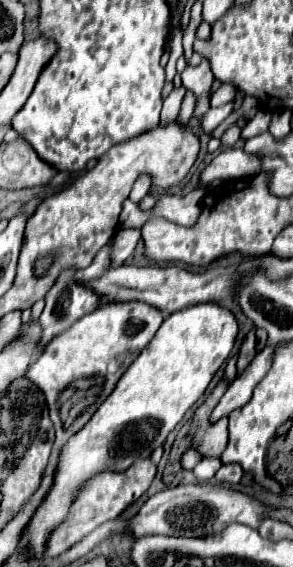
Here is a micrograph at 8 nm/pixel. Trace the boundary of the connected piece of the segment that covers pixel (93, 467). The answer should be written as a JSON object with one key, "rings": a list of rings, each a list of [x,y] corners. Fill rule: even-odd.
{"rings":[[[211,302],[195,304],[165,318],[161,330],[157,330],[157,338],[129,366],[113,394],[101,404],[101,410],[65,444],[55,484],[25,530],[23,544],[31,540],[33,546],[41,546],[45,534],[65,518],[85,478],[103,470],[127,470],[137,458],[151,456],[183,420],[185,412],[205,394],[215,372],[231,354],[237,332],[239,326],[231,310]]]}

